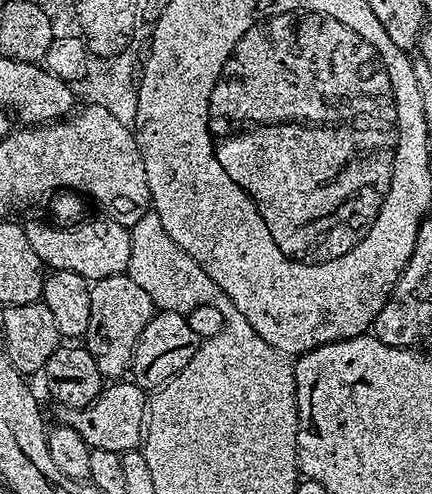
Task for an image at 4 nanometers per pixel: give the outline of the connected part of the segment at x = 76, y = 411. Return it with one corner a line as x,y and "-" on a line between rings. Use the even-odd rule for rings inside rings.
111,381
99,392
99,396
89,405
76,407
66,412
65,423
77,431
87,446
97,449
125,452
136,450
142,444
145,430
145,412
149,406
144,388
134,381
-
144,395
144,396
143,396

